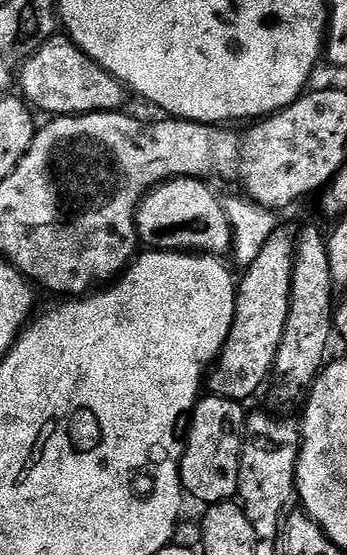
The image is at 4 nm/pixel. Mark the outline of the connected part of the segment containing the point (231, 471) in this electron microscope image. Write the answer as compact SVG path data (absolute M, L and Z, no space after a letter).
M214 396L200 397L189 415L191 427L186 427L183 459L179 475L183 489L202 504L230 502L239 493L239 461L243 455L245 433L244 403Z

